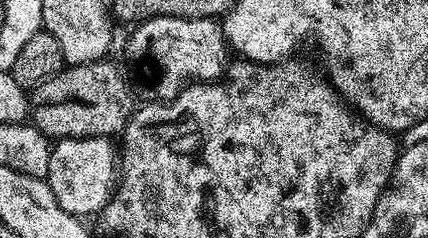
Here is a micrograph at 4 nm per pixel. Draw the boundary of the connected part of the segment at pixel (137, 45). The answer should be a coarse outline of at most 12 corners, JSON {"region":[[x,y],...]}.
{"region":[[149,16],[128,40],[157,101],[225,75],[219,19]]}

